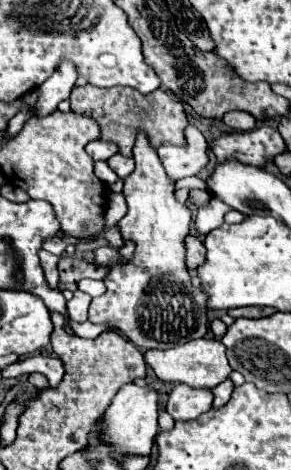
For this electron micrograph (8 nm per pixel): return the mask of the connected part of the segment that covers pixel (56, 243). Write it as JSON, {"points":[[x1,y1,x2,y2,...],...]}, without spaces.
{"points":[[55,236,55,238,47,240,47,242,43,244,43,248,45,248,47,252,55,254,55,256,61,256,61,254,65,252,65,246,71,244,71,242,73,242,73,238,59,238,59,236]]}

